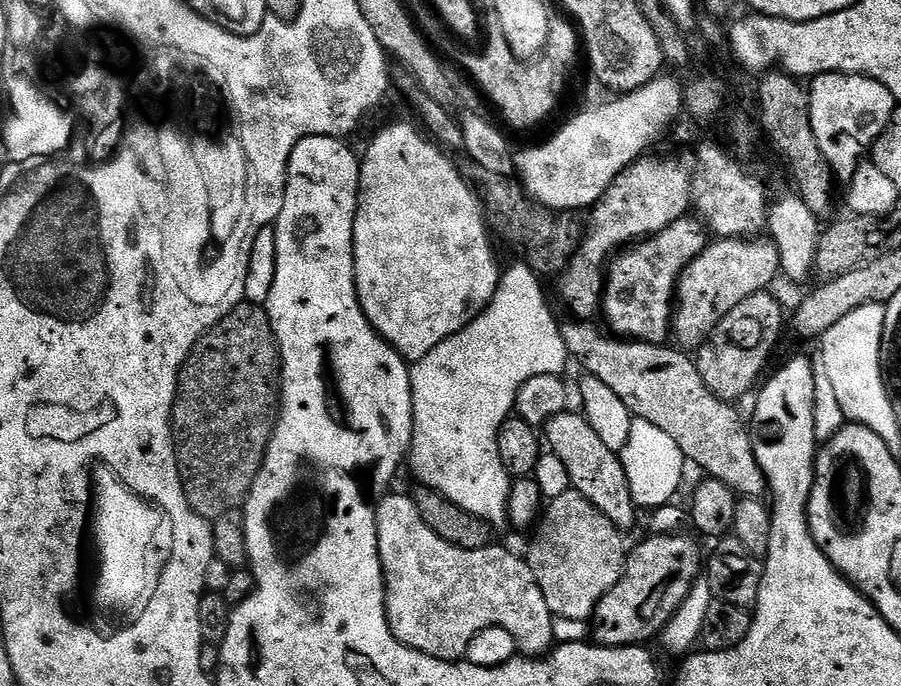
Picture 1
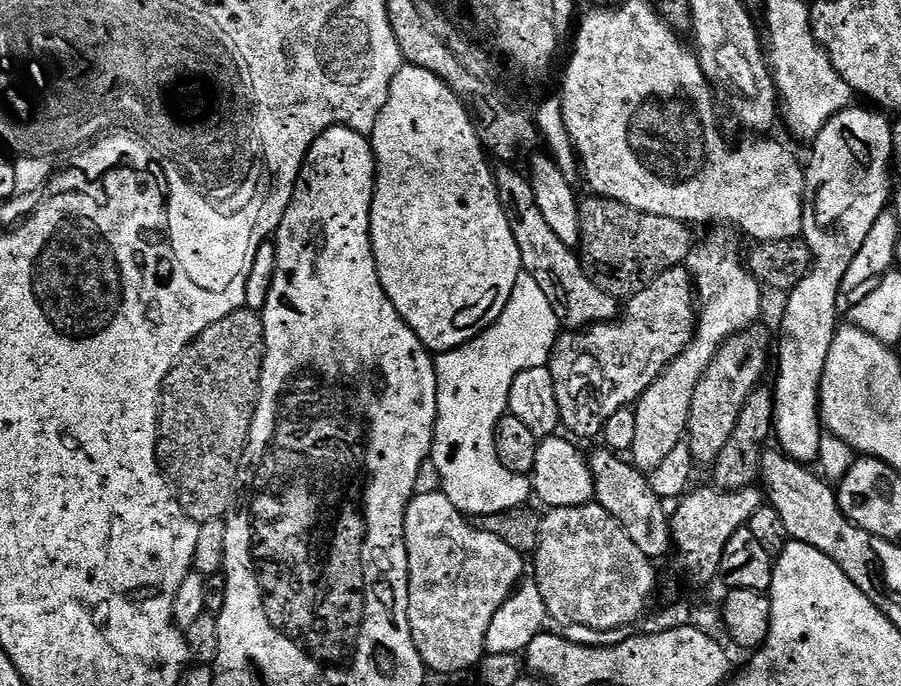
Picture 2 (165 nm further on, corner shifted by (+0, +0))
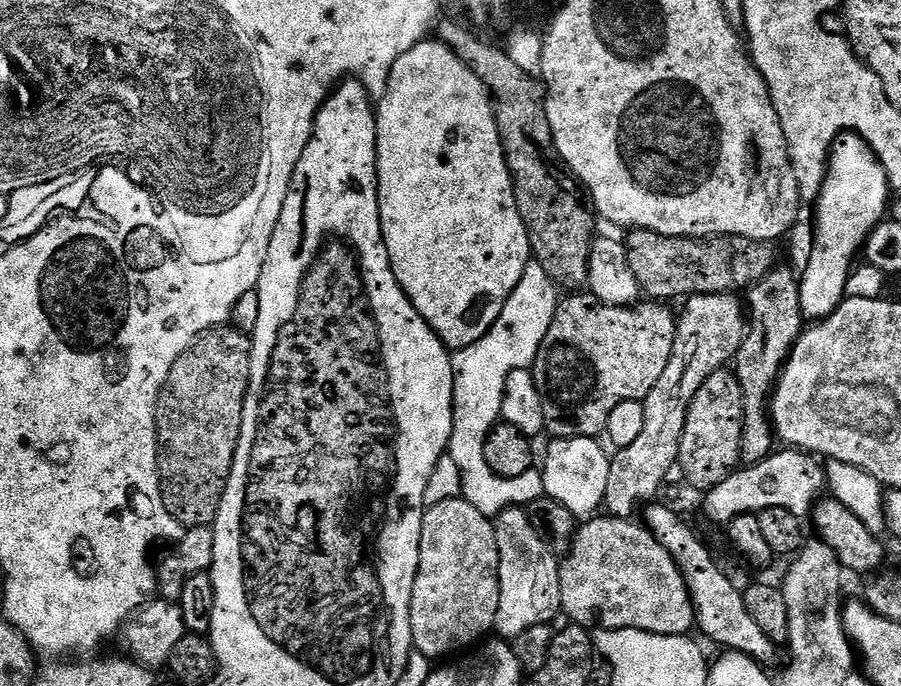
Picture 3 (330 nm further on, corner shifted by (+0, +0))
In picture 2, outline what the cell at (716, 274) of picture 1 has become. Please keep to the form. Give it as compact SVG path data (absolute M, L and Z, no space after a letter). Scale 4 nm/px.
M684 267L671 268L666 270L666 274L662 274L654 282L650 282L650 286L646 286L646 290L642 290L639 294L627 301L626 307L623 309L622 315L607 324L592 324L588 328L579 330L564 330L557 335L556 345L552 347L552 356L548 359L547 368L554 378L554 398L558 398L558 410L560 411L560 423L566 429L569 428L573 432L571 435L576 436L596 436L599 437L604 430L604 424L616 412L623 408L635 405L646 389L652 385L655 380L662 374L662 370L667 364L671 364L674 358L678 358L678 354L682 354L682 350L686 350L686 346L692 341L692 335L696 333L696 321L698 319L698 308L694 303L694 284L688 275L688 270Z

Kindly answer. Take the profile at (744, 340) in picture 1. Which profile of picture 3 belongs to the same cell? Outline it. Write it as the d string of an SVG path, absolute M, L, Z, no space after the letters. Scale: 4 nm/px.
M721 370L710 374L706 382L694 394L690 410L686 414L686 426L682 430L680 459L684 484L706 494L718 482L726 482L730 474L741 467L740 447L744 425L744 399L742 386L735 371Z

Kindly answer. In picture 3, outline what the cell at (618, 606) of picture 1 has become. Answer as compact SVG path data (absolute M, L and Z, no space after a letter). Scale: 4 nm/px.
M776 450L762 462L741 466L726 478L726 482L718 482L718 486L703 497L705 514L720 526L728 525L739 516L759 514L774 506L782 506L801 518L811 517L816 501L826 492L825 465L815 455L803 450L784 451L788 452Z

